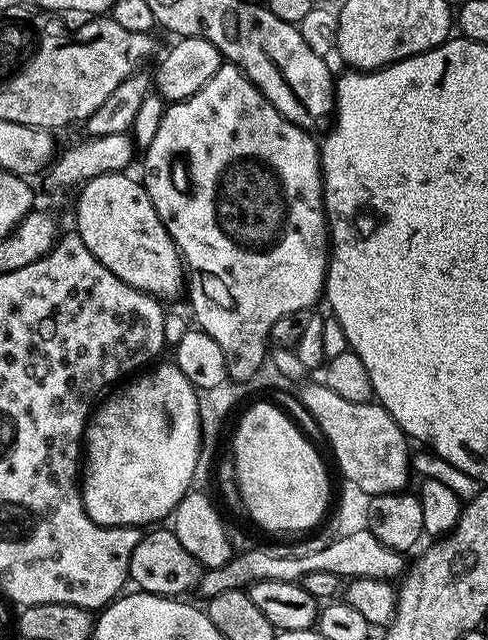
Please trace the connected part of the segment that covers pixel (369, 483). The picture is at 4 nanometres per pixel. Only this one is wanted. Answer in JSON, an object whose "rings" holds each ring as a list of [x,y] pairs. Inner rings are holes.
{"rings":[[[321,380],[305,385],[301,386],[303,389],[299,391],[298,397],[302,400],[303,407],[314,416],[315,423],[322,428],[322,433],[326,436],[331,451],[334,452],[334,461],[338,464],[339,471],[342,472],[341,476],[356,483],[370,497],[403,492],[409,486],[406,484],[409,483],[410,477],[412,478],[411,442],[403,433],[402,428],[394,422],[392,415],[388,415],[386,408],[374,401],[348,403],[348,399],[336,395],[336,391],[332,391]]]}

